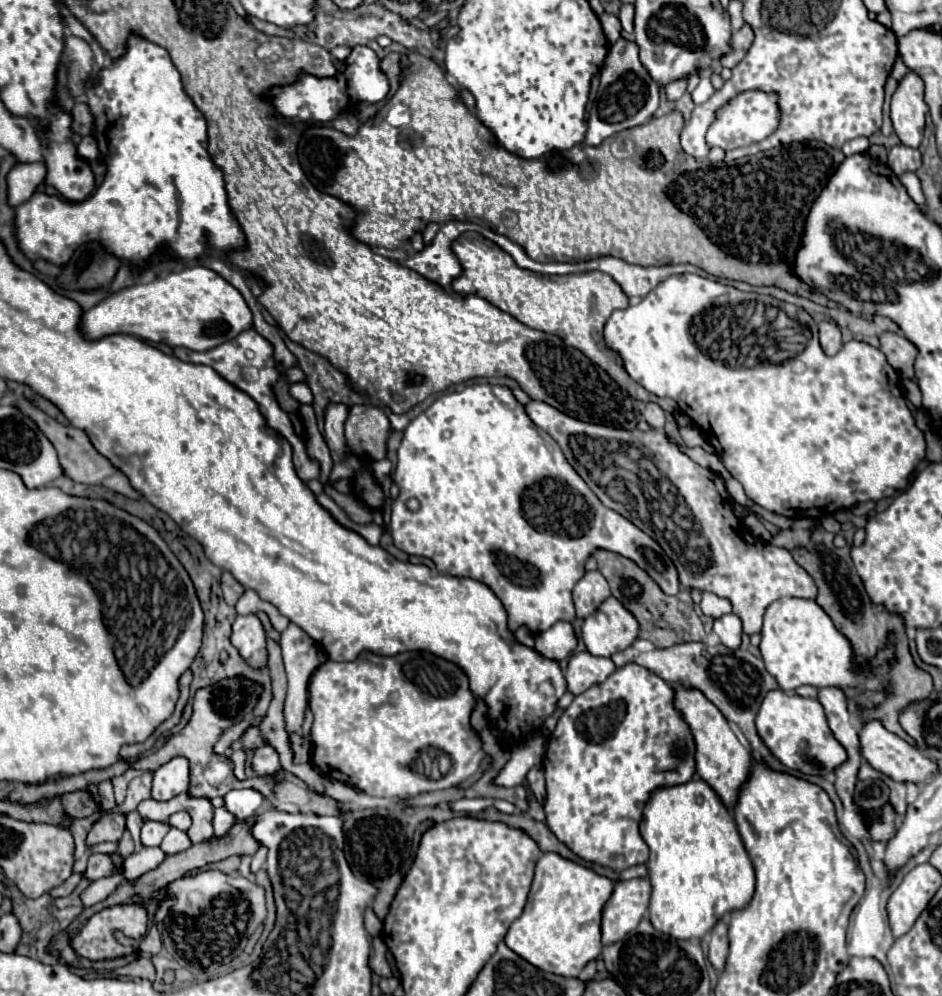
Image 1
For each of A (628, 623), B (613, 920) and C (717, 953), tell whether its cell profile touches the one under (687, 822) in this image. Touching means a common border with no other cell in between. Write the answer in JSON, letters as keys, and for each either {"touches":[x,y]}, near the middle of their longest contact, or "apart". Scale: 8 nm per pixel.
{"A":"apart","B":{"touches":[650,894]},"C":{"touches":[714,925]}}

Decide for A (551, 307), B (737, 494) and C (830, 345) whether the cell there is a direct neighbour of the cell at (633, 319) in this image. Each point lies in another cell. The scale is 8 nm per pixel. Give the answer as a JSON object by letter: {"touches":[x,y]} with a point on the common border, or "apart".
{"A":{"touches":[626,369]},"B":{"touches":[743,489]},"C":{"touches":[835,353]}}

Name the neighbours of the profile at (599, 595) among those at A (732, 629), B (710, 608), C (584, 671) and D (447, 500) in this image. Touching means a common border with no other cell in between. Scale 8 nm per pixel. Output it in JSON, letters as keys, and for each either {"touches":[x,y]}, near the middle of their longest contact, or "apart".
{"A":"apart","B":"apart","C":"apart","D":{"touches":[571,595]}}

